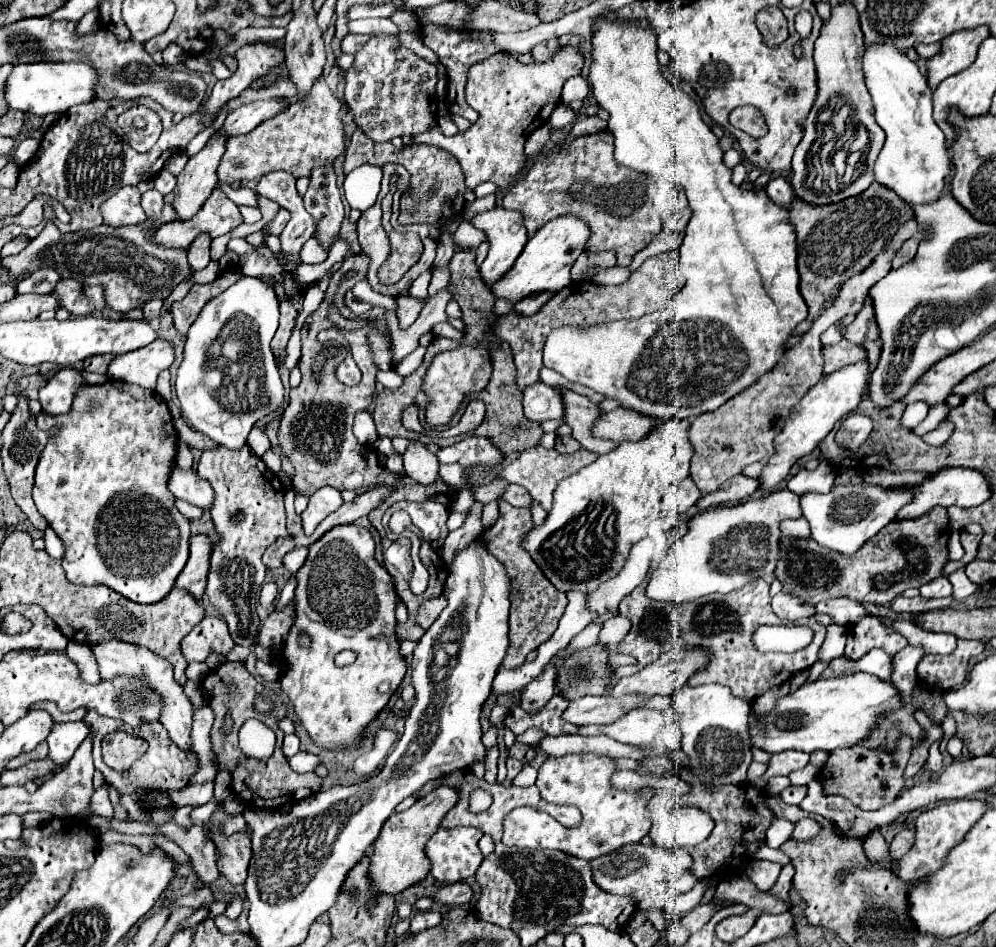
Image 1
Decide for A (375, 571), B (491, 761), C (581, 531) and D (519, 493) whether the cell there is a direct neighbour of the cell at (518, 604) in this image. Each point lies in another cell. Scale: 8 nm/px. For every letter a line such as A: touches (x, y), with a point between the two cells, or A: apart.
A: apart
B: apart
C: touches (538, 565)
D: touches (514, 505)

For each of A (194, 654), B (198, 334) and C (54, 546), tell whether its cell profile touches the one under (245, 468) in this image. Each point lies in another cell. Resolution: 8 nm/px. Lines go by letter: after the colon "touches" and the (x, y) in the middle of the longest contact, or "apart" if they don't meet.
A: touches (227, 627)
B: touches (232, 448)
C: apart

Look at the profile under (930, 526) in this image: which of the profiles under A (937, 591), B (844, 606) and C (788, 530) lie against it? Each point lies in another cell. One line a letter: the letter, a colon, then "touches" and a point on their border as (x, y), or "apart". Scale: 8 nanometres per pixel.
A: touches (930, 581)
B: touches (838, 597)
C: touches (796, 537)

